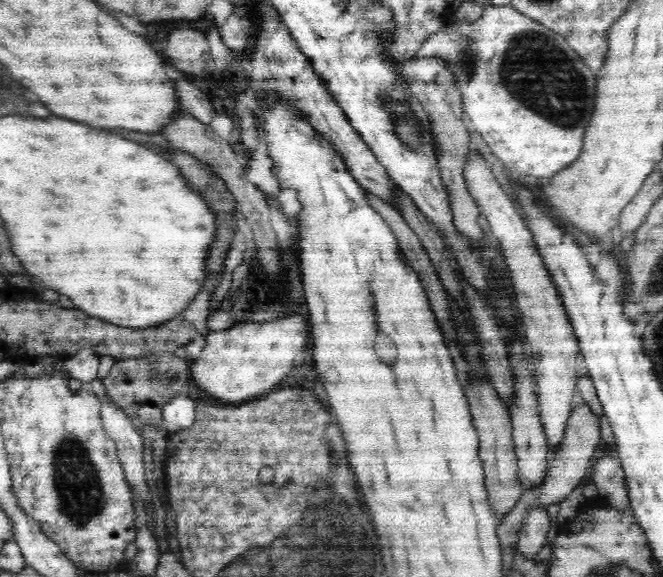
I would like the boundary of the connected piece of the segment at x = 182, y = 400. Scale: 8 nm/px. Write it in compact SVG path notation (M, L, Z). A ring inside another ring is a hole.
M176 394L168 404L162 408L163 426L168 433L178 432L184 428L190 428L195 420L194 396Z

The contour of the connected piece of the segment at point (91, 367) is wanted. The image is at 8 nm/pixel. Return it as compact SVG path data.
M82 348L70 360L56 362L53 366L48 366L48 369L57 372L68 371L70 375L76 377L76 380L81 380L84 388L87 388L92 380L96 380L99 357L91 348Z

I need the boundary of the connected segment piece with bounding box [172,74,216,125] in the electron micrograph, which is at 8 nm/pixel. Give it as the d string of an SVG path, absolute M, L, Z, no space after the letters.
M175 74L175 78L172 80L182 80L180 84L174 82L174 87L180 88L180 90L176 90L180 108L183 108L187 114L195 116L200 122L209 125L212 122L212 118L214 118L214 114L216 114L216 108L208 99L208 96L197 87L194 87L190 83L190 79L185 76Z

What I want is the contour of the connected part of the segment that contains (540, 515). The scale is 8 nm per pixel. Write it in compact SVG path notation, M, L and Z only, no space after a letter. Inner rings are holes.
M541 508L529 511L518 536L517 550L531 561L542 550L542 546L547 541L552 522L557 522L556 517L550 516L544 510L545 508L542 508L543 510Z

